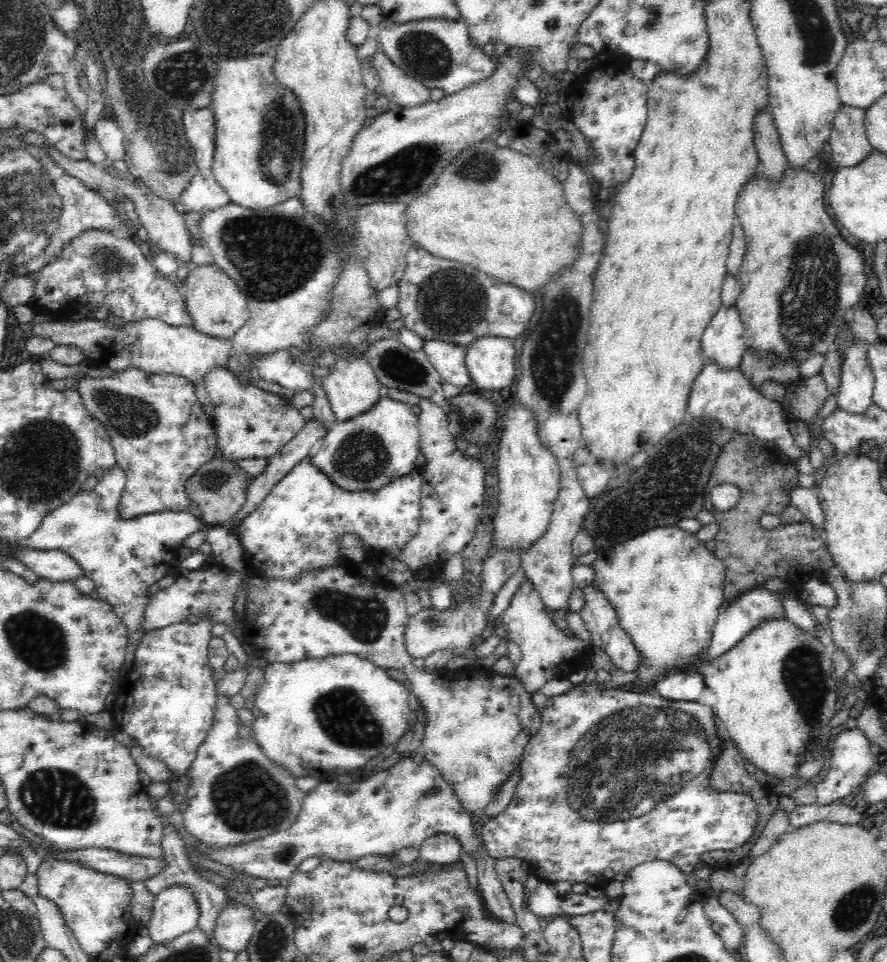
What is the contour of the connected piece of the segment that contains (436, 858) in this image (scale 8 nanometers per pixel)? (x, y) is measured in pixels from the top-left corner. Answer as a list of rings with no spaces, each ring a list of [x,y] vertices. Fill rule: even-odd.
[[[439,833],[422,842],[419,859],[430,864],[450,865],[459,862],[462,850],[460,842],[450,835]]]

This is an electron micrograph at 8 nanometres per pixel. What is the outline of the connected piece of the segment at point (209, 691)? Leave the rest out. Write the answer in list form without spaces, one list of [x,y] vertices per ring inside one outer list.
[[[201,618],[198,624],[182,622],[159,630],[148,631],[137,646],[135,661],[130,674],[124,675],[124,687],[118,692],[110,710],[115,726],[135,738],[148,756],[165,762],[173,776],[185,775],[192,760],[196,758],[198,746],[204,742],[209,728],[214,722],[216,698],[216,677],[209,665],[208,642],[213,623],[209,618]]]

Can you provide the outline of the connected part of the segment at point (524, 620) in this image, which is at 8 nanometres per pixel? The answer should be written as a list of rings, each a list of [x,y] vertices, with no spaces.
[[[522,573],[519,577],[521,585],[512,597],[509,608],[502,612],[499,624],[501,633],[519,646],[520,660],[515,664],[514,676],[522,682],[526,692],[532,695],[549,680],[566,679],[572,672],[583,667],[585,662],[591,661],[593,646],[577,635],[570,637],[559,629],[532,583],[523,578]]]

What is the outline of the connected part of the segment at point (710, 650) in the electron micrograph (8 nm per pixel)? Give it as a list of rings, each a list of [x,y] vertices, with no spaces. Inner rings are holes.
[[[764,587],[746,591],[731,603],[723,603],[710,644],[703,654],[703,662],[710,662],[716,657],[726,654],[747,634],[752,633],[758,626],[762,626],[766,620],[782,620],[782,618],[786,618],[786,613],[781,605],[781,599]]]

